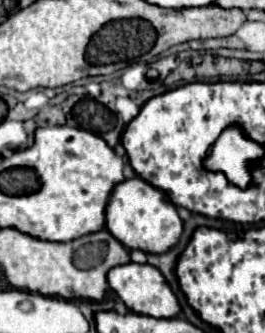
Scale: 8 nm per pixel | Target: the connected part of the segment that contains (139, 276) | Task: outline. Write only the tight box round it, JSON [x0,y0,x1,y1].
[107,263,179,317]

